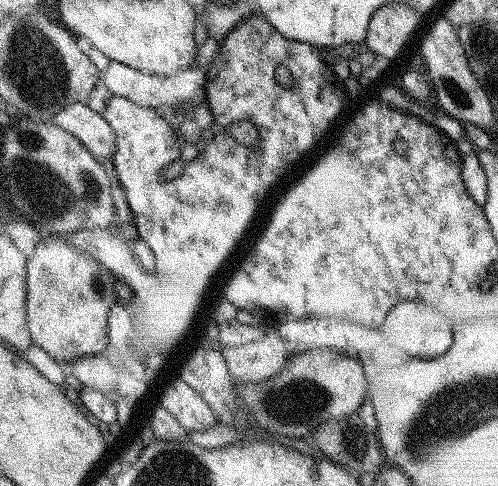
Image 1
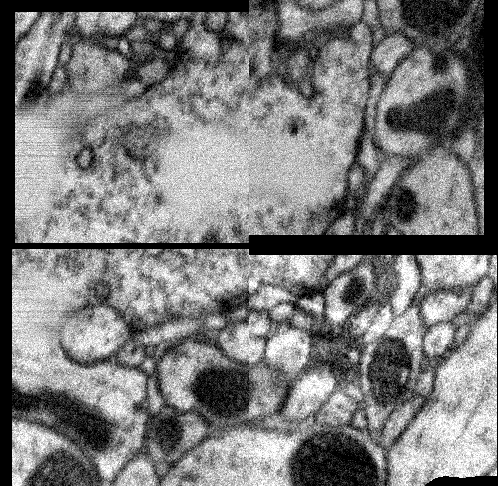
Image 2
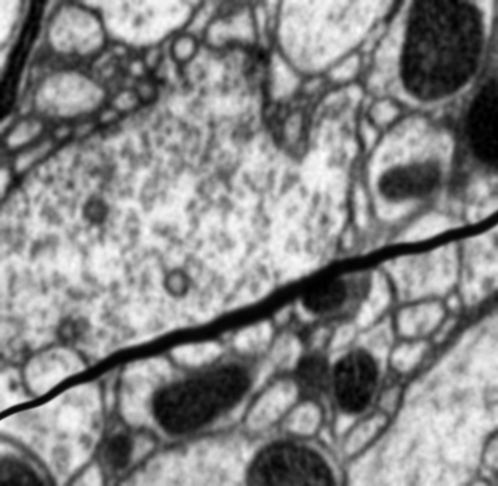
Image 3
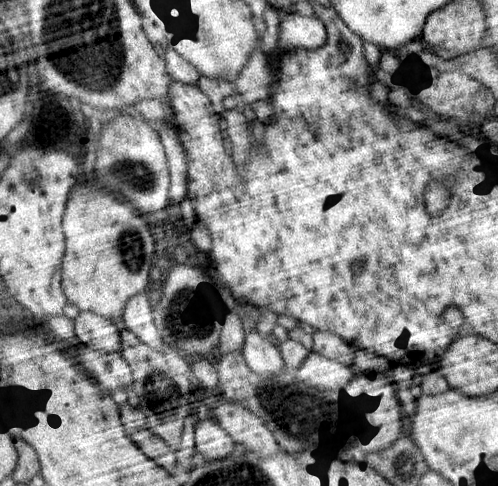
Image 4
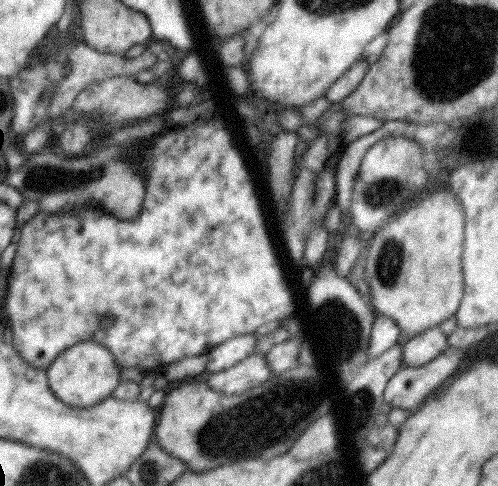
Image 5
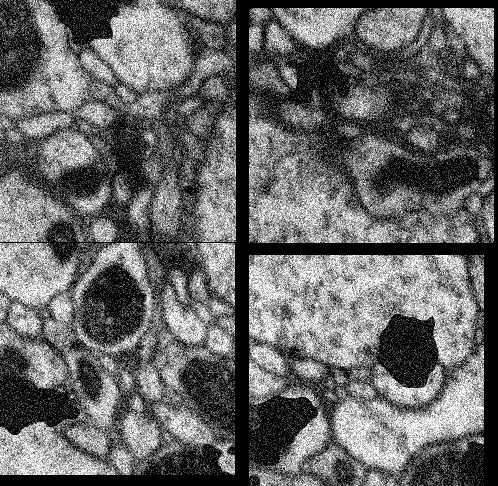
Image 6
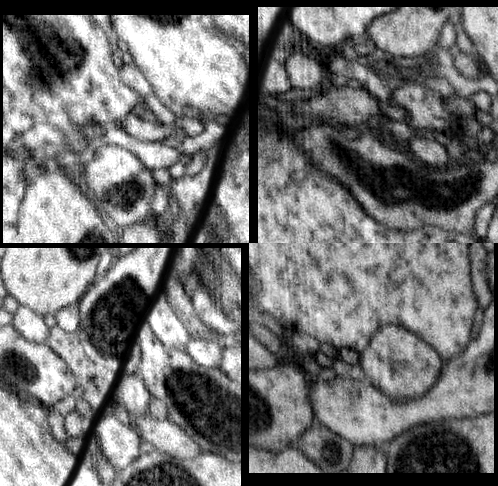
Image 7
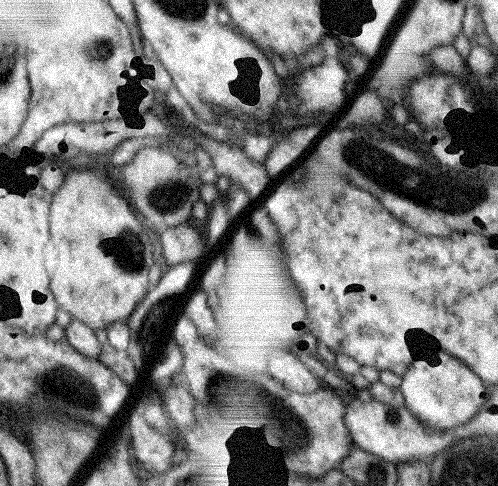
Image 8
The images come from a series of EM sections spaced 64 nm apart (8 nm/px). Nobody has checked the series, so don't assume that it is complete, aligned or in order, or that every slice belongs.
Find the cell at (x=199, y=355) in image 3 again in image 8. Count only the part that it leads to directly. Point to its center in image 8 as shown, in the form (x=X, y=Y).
(x=284, y=368)

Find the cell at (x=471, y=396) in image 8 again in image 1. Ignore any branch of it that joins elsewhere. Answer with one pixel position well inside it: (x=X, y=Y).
(x=418, y=330)

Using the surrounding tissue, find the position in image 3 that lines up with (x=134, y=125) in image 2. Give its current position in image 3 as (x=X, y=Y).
(x=102, y=151)

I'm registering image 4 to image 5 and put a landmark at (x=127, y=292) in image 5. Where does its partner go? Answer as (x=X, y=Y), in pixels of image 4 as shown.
(x=436, y=287)

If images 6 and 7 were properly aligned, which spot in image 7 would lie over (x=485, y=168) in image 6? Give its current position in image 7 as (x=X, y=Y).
(x=497, y=182)

